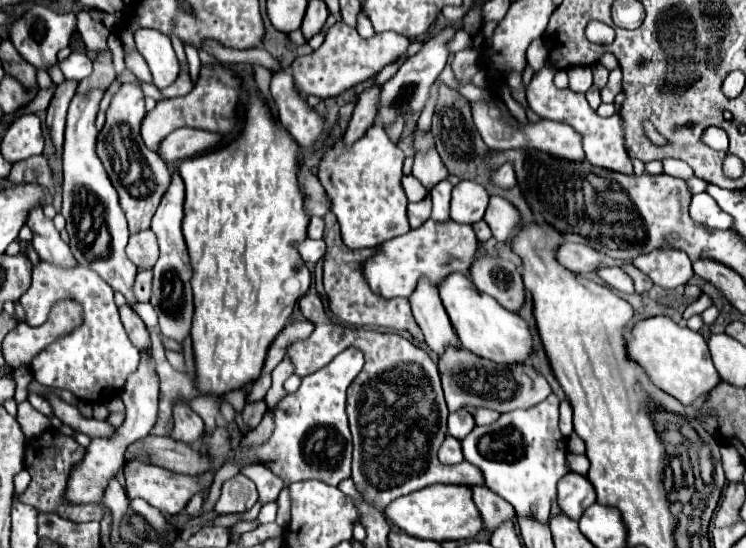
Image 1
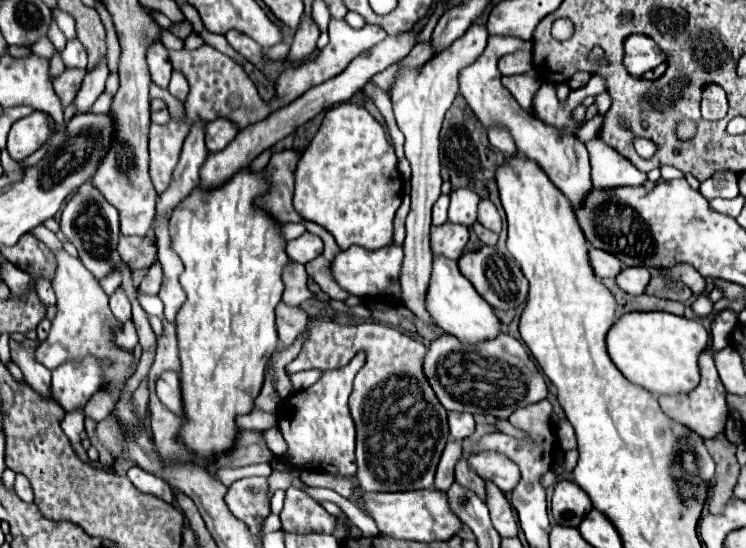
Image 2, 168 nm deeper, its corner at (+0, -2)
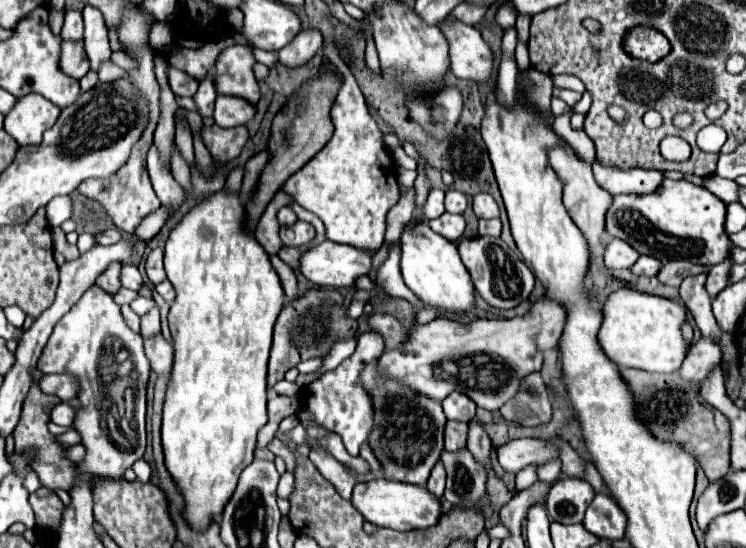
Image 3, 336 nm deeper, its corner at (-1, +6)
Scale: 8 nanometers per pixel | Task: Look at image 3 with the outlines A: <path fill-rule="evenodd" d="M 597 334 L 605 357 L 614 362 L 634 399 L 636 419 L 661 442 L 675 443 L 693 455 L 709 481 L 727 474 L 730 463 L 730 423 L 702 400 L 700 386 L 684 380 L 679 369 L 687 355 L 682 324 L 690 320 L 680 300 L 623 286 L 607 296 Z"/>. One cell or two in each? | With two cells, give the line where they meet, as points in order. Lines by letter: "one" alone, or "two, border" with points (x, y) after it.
A: two, border (618, 367), (637, 367), (654, 372), (669, 372), (678, 369)

